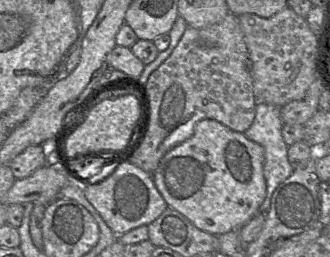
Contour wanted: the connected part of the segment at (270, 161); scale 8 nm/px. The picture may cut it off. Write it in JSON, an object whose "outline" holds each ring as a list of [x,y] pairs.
{"outline":[[[257,104],[255,119],[243,133],[247,139],[258,143],[264,149],[263,174],[266,182],[266,197],[254,216],[269,210],[274,191],[294,171],[288,161],[288,146],[282,138],[284,124],[280,111],[281,107],[278,106]]]}

